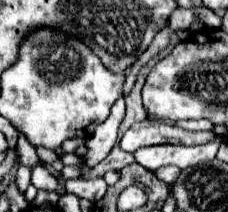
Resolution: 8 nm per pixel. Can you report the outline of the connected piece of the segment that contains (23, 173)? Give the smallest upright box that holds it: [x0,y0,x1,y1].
[16,165,32,193]

